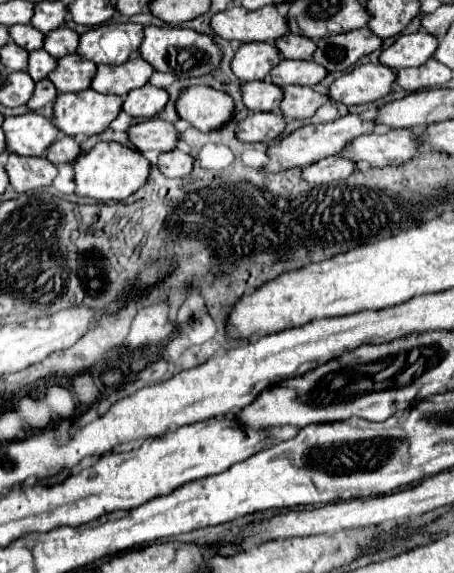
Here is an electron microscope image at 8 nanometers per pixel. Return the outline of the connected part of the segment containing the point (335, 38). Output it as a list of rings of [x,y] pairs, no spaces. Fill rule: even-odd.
[[[356,29],[340,35],[330,35],[324,39],[316,39],[316,51],[312,61],[326,67],[328,73],[346,71],[352,67],[362,55],[370,55],[382,47],[382,41],[372,35],[372,31]]]

